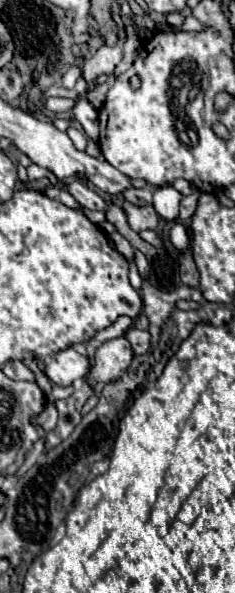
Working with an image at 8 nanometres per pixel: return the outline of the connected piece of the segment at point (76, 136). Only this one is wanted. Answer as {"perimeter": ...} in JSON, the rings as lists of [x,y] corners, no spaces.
{"perimeter":[[[69,127],[65,133],[69,135],[69,139],[73,141],[73,145],[75,145],[79,151],[83,151],[83,149],[87,147],[87,137],[85,137],[83,131],[79,131],[79,129],[75,129],[75,127]]]}

